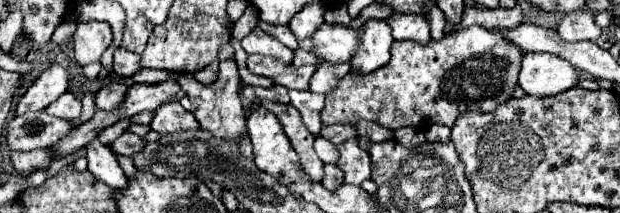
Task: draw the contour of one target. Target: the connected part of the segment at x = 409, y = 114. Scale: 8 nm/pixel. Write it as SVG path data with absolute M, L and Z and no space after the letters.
M479 25L459 29L451 35L445 35L441 41L429 41L427 45L419 45L415 41L395 41L395 45L391 47L391 61L387 65L367 75L351 69L347 77L341 79L339 87L327 97L327 105L321 111L321 123L345 125L367 119L391 131L407 125L417 129L429 129L435 123L451 127L461 113L493 111L501 103L505 103L511 97L511 91L517 87L521 57L523 51L517 45L507 43L501 33L487 31Z

